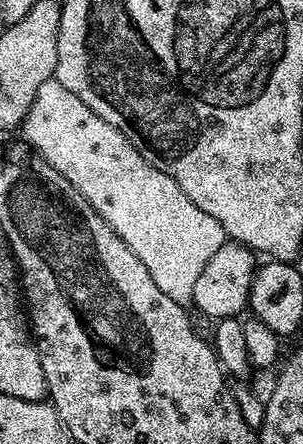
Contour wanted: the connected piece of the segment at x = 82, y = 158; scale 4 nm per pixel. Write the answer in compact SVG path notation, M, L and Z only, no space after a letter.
M55 78L42 82L42 90L34 98L30 110L22 125L23 139L41 156L46 163L54 166L73 184L82 195L94 206L94 210L110 225L116 233L142 258L142 266L150 270L150 278L162 290L162 294L170 294L174 302L185 306L192 304L194 282L198 282L198 274L206 270L206 262L218 254L218 250L226 243L222 226L206 214L206 210L198 210L190 198L162 170L150 166L138 154L138 150L110 122L102 122L90 106L70 94L62 82Z

